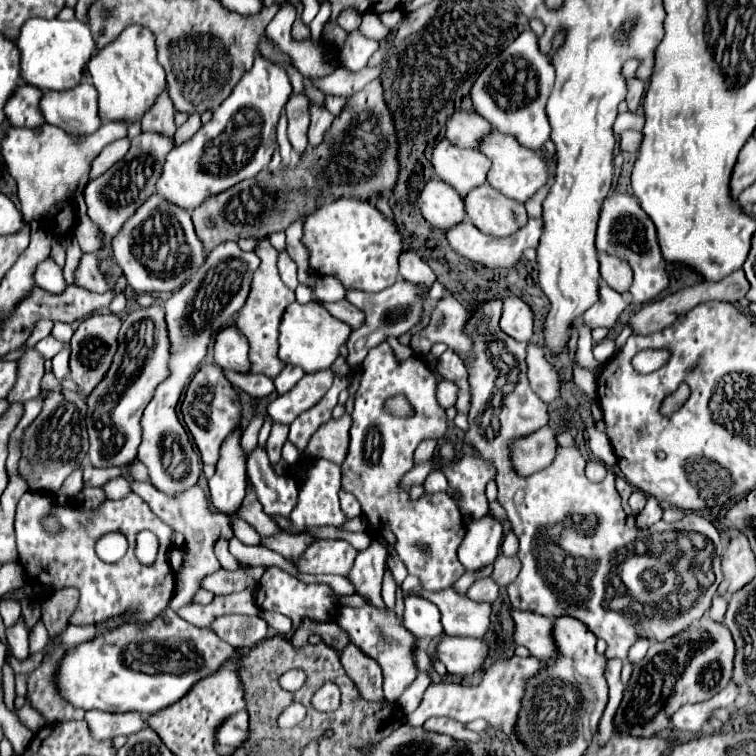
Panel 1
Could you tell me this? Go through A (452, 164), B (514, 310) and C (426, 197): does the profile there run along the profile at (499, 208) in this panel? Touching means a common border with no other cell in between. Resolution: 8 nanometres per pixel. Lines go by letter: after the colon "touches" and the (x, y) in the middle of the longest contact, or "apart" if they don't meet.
A: touches (473, 188)
B: apart
C: touches (464, 207)

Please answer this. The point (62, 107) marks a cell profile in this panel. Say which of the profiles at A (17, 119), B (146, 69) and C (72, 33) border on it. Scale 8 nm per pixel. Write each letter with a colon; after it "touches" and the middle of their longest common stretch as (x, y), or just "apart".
A: touches (39, 107)
B: touches (96, 99)
C: touches (64, 89)

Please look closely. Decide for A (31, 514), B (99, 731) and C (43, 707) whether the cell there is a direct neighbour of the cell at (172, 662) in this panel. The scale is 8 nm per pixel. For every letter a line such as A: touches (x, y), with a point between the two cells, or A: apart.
A: touches (147, 622)
B: touches (117, 712)
C: touches (57, 690)

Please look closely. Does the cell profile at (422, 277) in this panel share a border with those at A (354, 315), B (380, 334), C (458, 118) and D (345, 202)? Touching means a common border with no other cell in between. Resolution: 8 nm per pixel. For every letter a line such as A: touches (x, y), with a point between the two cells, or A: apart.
A: apart
B: touches (414, 282)
C: apart
D: touches (398, 263)

